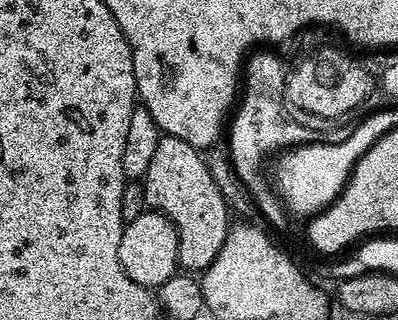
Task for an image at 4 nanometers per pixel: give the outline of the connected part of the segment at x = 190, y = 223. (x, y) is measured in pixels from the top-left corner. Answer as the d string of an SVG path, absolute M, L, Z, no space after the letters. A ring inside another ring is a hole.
M162 135L156 145L156 154L153 155L152 162L148 165L146 174L142 176L140 182L147 208L158 211L161 215L167 215L172 225L178 230L179 268L186 273L205 271L208 265L212 265L212 261L216 261L226 235L230 232L232 211L208 169L203 152L197 147L188 145L188 141L180 141L180 137Z

